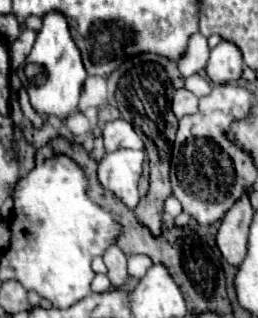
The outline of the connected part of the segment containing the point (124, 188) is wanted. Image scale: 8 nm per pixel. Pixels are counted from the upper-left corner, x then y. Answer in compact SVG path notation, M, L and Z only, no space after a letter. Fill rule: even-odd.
M116 150L106 154L98 166L102 188L108 188L128 208L136 208L140 202L138 180L142 174L142 156L144 152L140 150Z

